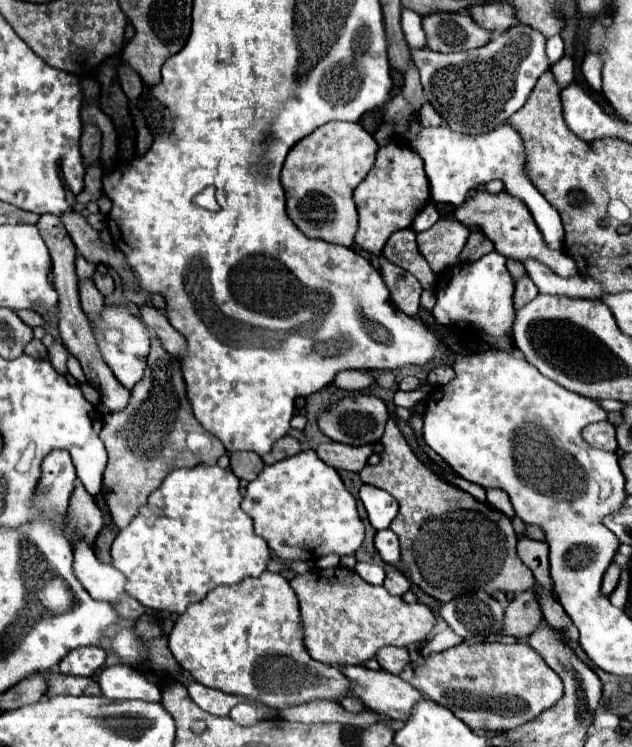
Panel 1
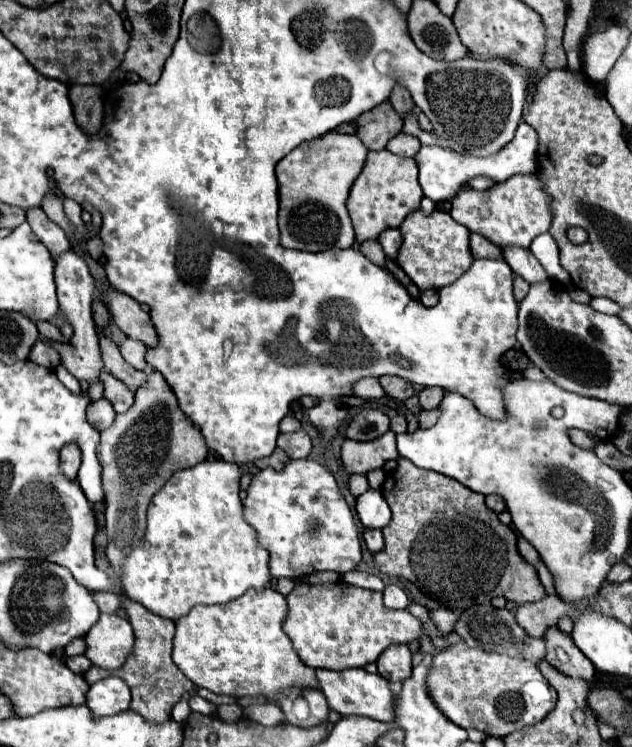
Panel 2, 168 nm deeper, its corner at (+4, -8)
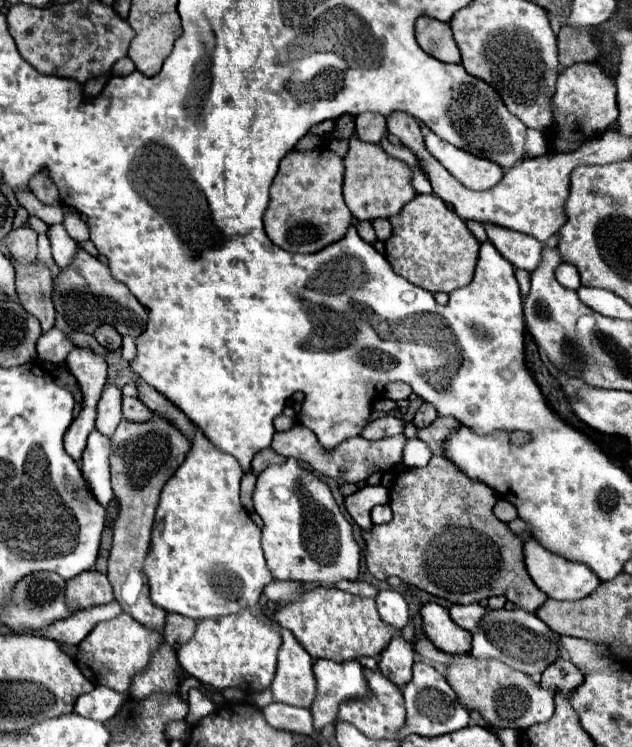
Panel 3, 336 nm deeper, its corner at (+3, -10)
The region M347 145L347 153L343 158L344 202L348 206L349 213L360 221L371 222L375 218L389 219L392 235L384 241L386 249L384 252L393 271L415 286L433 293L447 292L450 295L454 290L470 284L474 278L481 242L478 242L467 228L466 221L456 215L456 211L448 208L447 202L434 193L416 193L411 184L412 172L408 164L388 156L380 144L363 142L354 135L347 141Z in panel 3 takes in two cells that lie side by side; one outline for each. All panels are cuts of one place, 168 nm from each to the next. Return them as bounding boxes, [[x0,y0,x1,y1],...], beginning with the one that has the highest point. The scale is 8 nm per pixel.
[[343,135,416,222],[384,193,481,295]]

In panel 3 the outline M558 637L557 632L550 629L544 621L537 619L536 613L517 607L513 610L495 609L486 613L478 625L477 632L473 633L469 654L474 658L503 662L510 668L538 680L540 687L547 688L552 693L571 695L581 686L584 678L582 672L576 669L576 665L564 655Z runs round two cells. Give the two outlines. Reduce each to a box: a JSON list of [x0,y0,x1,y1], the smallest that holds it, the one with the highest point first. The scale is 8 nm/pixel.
[[469,607,565,680],[538,655,583,695]]

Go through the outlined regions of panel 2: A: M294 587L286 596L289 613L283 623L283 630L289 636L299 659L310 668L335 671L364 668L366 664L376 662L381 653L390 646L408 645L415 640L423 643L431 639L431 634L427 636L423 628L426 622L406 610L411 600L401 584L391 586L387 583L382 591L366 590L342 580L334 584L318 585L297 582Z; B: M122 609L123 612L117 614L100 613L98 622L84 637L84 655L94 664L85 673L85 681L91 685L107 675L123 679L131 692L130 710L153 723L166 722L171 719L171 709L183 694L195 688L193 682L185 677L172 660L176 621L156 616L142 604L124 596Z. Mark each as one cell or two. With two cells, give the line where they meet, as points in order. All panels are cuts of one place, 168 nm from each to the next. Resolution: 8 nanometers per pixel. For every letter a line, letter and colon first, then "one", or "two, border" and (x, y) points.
A: two, border (382, 591), (382, 601), (385, 605), (395, 609), (405, 609)
B: two, border (122, 612), (133, 633), (131, 649), (122, 664), (114, 670), (94, 665)

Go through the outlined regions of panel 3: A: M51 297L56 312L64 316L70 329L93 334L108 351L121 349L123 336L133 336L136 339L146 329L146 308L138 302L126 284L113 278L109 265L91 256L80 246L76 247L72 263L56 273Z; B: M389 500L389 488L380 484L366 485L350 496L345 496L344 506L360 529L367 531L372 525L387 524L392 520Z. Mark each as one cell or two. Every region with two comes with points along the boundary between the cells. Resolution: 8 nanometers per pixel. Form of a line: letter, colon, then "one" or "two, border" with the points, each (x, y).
A: two, border (93, 333), (100, 325), (109, 324), (122, 336)
B: two, border (388, 503), (380, 502), (370, 510), (370, 518), (373, 524)

